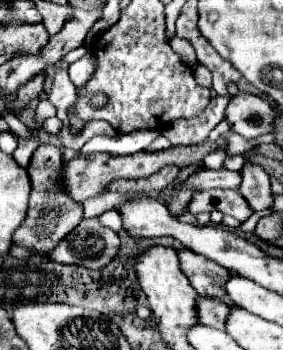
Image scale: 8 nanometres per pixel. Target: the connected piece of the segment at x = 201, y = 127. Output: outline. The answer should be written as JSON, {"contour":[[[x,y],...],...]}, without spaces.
{"contour":[[[228,94],[212,97],[202,115],[194,119],[178,119],[170,123],[162,133],[172,145],[200,145],[208,139],[210,131],[222,121],[229,103]]]}

